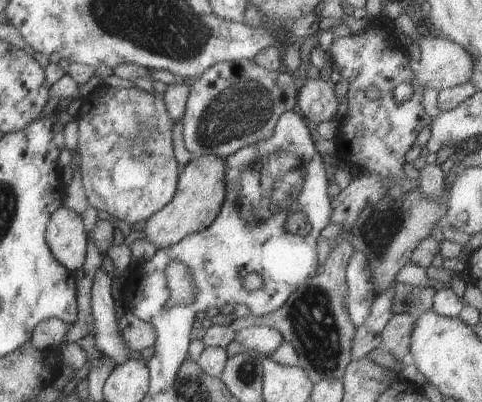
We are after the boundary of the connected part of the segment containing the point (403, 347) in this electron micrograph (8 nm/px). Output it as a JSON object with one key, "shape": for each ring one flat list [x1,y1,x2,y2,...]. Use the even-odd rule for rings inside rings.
{"shape":[[408,313,392,314,381,331,381,345,396,357,398,362,407,361,410,356,410,336,416,325,416,317]]}

